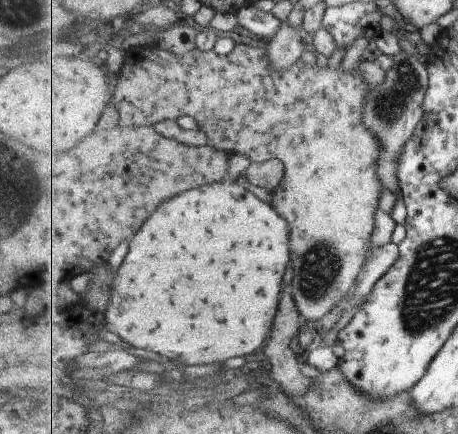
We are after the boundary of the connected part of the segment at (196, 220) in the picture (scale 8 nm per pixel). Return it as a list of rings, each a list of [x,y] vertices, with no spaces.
[[[219,182],[204,184],[199,188],[183,192],[181,196],[175,196],[175,198],[167,200],[165,204],[161,204],[161,208],[157,208],[157,212],[153,212],[153,216],[145,222],[145,228],[141,228],[141,232],[137,232],[137,236],[131,240],[131,250],[117,274],[117,280],[113,286],[113,300],[109,302],[109,308],[107,308],[108,330],[122,338],[125,345],[153,350],[171,360],[181,360],[185,364],[211,364],[211,362],[223,362],[223,360],[235,358],[235,356],[253,354],[265,344],[267,336],[271,334],[273,320],[279,312],[283,276],[291,262],[289,246],[291,246],[289,222],[271,204],[261,202],[255,194],[245,190],[243,186],[239,186],[237,183],[227,184],[225,182],[222,184]]]

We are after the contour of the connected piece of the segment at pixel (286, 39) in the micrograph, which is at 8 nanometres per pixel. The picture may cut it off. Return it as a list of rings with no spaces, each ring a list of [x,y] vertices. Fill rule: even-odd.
[[[287,19],[281,21],[281,24],[283,25],[265,47],[267,60],[277,72],[284,72],[296,63],[307,46],[304,36],[295,26],[288,25]]]

